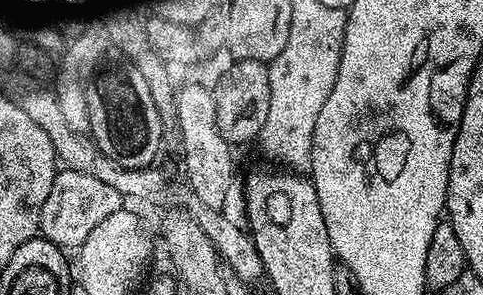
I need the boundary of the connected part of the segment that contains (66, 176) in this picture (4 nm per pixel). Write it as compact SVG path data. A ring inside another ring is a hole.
M59 170L52 181L52 189L48 192L48 201L44 201L44 209L40 209L41 238L52 241L63 249L77 249L84 241L88 241L88 233L106 220L111 213L123 210L124 197L112 189L112 185L104 185L100 177L92 177L79 171Z

